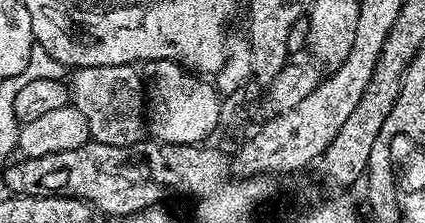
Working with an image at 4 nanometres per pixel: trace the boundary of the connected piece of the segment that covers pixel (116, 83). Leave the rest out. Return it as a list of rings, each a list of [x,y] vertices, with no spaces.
[[[137,65],[83,67],[72,74],[71,104],[87,119],[90,138],[115,147],[133,145],[142,140],[147,129],[145,86]]]

